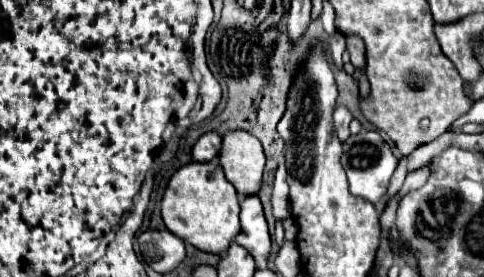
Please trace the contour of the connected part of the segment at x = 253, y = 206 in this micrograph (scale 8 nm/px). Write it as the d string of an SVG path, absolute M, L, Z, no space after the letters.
M258 195L250 197L240 197L240 223L242 229L236 235L236 243L242 245L254 259L258 257L268 257L270 255L270 235L268 235L268 225L264 217L262 203Z

